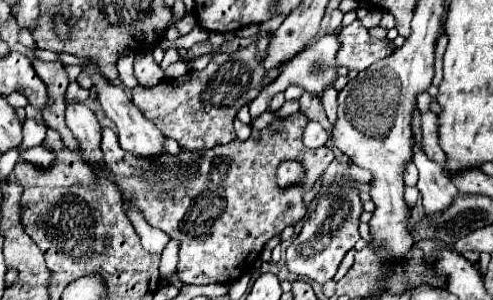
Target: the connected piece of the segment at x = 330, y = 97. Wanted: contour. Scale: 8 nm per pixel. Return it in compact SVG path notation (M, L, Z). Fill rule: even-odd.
M331 87L323 95L323 109L325 109L325 115L327 115L329 123L333 125L337 121L337 91L331 89Z

